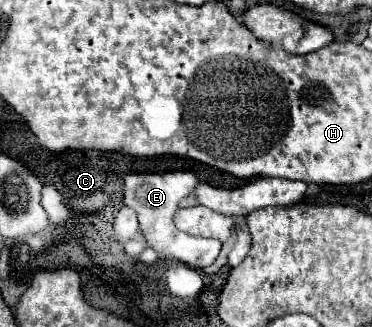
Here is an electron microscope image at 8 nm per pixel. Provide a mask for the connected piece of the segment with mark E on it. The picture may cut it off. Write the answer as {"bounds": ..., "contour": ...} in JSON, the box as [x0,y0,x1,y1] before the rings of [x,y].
{"bounds":[124,172,222,270],"contour":[[[164,172],[164,174],[128,174],[124,178],[124,204],[136,210],[140,222],[140,234],[152,250],[156,250],[158,258],[178,260],[190,268],[204,270],[212,266],[220,254],[222,242],[212,238],[194,238],[176,230],[174,214],[178,210],[180,200],[192,194],[198,178],[192,172]]]}

